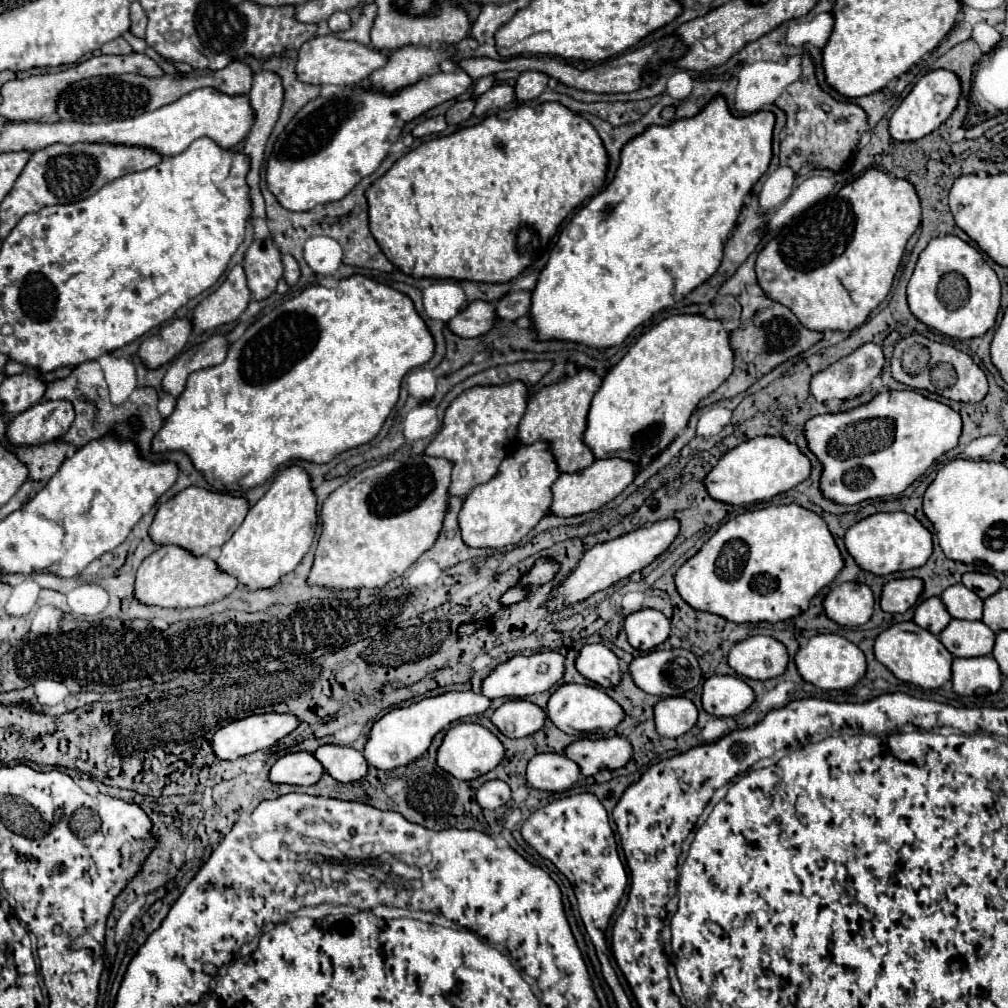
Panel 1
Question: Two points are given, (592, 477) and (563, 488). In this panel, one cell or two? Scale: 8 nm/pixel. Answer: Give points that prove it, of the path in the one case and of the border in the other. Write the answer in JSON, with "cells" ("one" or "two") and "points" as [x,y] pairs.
{"cells":"one","points":[[567,488]]}

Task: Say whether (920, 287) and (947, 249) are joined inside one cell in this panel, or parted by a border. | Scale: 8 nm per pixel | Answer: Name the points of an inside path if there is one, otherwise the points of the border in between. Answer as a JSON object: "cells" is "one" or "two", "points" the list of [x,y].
{"cells":"one","points":[[931,264]]}

